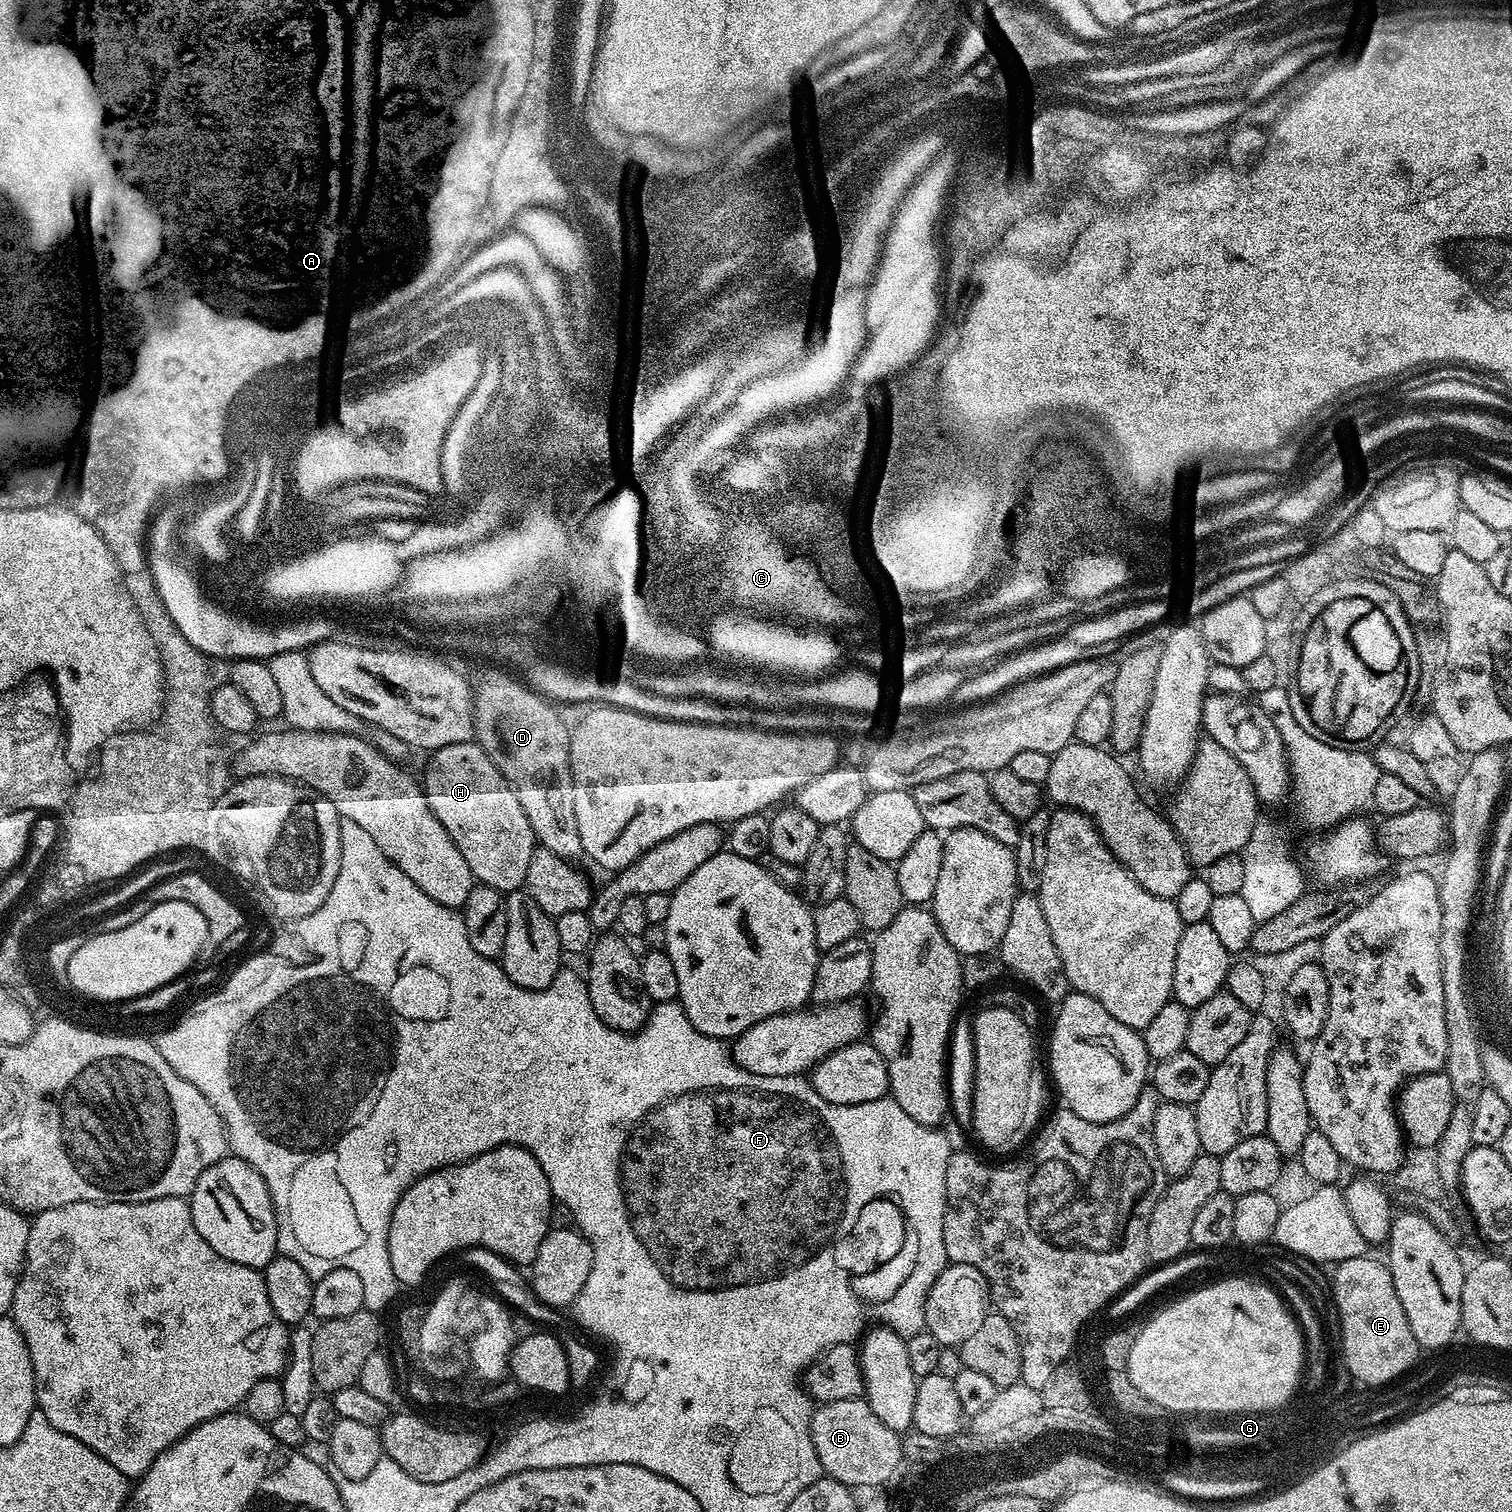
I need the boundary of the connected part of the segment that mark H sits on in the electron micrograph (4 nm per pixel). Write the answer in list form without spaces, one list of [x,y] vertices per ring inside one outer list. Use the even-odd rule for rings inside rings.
[[[475,742],[438,748],[431,756],[432,761],[424,772],[424,778],[422,777],[426,802],[430,802],[430,810],[434,810],[438,822],[446,826],[446,834],[450,834],[454,846],[462,850],[462,858],[466,858],[466,866],[470,866],[473,877],[479,883],[489,884],[505,894],[523,889],[526,870],[530,870],[532,851],[538,845],[536,835],[530,830],[526,810],[522,810],[522,802],[518,802],[506,778],[497,770],[488,753]]]

